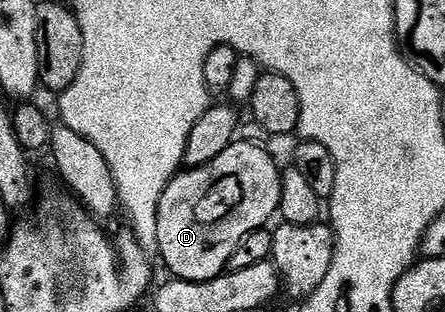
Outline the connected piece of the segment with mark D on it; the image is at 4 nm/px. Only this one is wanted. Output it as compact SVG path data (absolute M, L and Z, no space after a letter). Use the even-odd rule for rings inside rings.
M233 142L226 148L225 150L221 150L221 154L217 154L217 158L213 158L213 162L209 162L208 164L203 164L199 168L187 168L186 170L180 171L175 177L169 182L169 186L165 190L165 194L161 194L161 206L157 206L157 246L159 247L158 259L160 261L163 260L163 264L165 267L171 271L170 275L174 277L176 280L188 280L189 282L205 282L206 280L212 280L213 278L217 278L218 276L222 276L224 272L228 271L227 263L229 262L229 258L233 254L233 250L237 250L237 242L241 242L241 238L245 238L245 234L249 234L253 230L257 230L258 228L268 227L272 222L271 219L276 219L279 203L281 202L281 186L283 185L283 172L281 168L278 168L275 165L275 160L270 156L269 153L266 152L263 148L258 148L255 144L239 144L240 142Z

